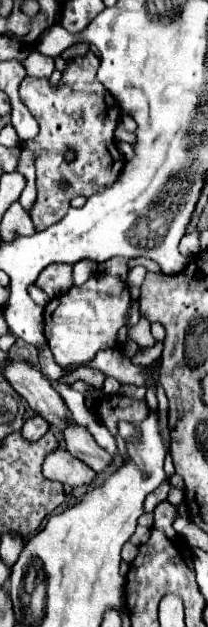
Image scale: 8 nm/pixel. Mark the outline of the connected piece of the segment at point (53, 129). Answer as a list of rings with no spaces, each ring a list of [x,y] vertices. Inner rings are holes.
[[[88,51],[86,55],[68,59],[58,85],[50,85],[50,79],[36,77],[26,77],[20,85],[22,101],[40,123],[40,133],[26,141],[26,147],[36,155],[38,193],[30,209],[36,231],[58,223],[66,215],[72,197],[90,197],[102,187],[112,185],[124,167],[124,157],[114,143],[114,129],[120,109],[112,101],[112,95],[96,79],[98,63],[96,55]],[[68,149],[76,153],[72,163],[64,159]]]

